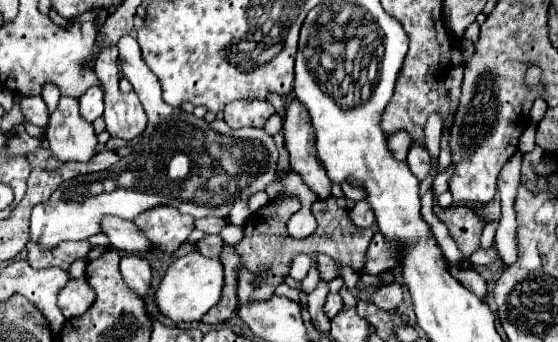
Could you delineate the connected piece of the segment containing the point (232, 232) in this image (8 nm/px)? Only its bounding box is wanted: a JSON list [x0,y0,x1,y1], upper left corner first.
[220,224,243,245]

